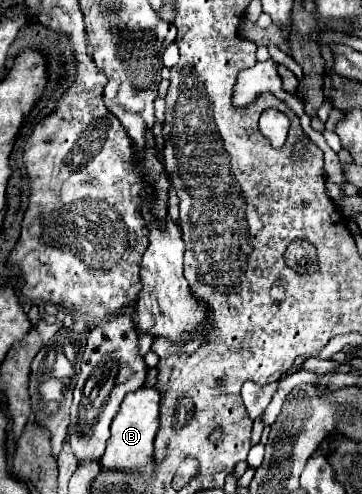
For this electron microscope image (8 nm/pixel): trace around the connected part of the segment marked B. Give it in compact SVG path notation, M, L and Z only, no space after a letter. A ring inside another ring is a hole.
M141 388L125 396L121 410L111 424L111 438L107 442L105 454L101 456L101 464L107 470L123 470L123 472L143 474L145 478L151 478L155 470L153 440L159 430L159 398L161 396L155 388Z

